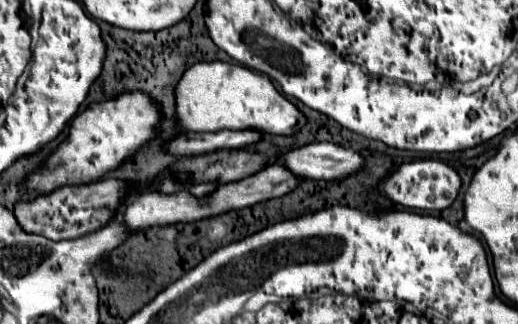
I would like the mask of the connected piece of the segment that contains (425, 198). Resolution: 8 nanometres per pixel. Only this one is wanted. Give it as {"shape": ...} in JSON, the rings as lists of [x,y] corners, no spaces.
{"shape":[[[436,159],[416,160],[412,164],[402,164],[388,180],[380,184],[380,192],[388,194],[394,202],[416,208],[416,210],[444,210],[448,208],[462,188],[460,174],[447,163]]]}

